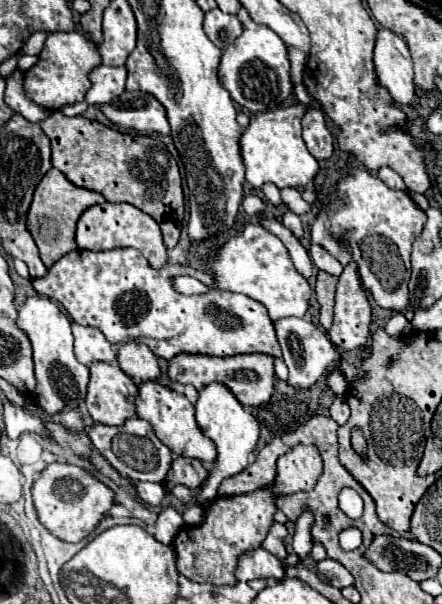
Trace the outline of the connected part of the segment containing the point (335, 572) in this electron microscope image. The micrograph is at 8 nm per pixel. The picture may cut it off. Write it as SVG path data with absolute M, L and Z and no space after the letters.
M326 558L326 560L318 562L318 572L320 572L322 578L326 578L336 588L344 588L344 586L352 586L354 584L354 576L338 560Z

